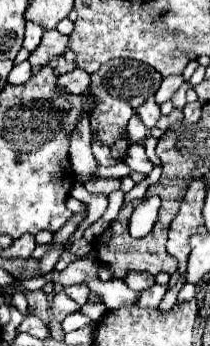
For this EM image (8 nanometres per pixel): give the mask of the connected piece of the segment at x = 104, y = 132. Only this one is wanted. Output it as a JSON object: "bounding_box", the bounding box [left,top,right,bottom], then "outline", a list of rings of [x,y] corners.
{"bounding_box":[89,58,163,146],"outline":[[[115,58],[107,62],[103,68],[99,68],[99,72],[93,72],[89,88],[89,92],[97,98],[97,106],[91,116],[93,138],[105,146],[113,146],[117,140],[121,140],[129,118],[147,98],[151,98],[159,90],[161,80],[163,78],[155,68],[137,60],[123,60],[123,58]]]}

